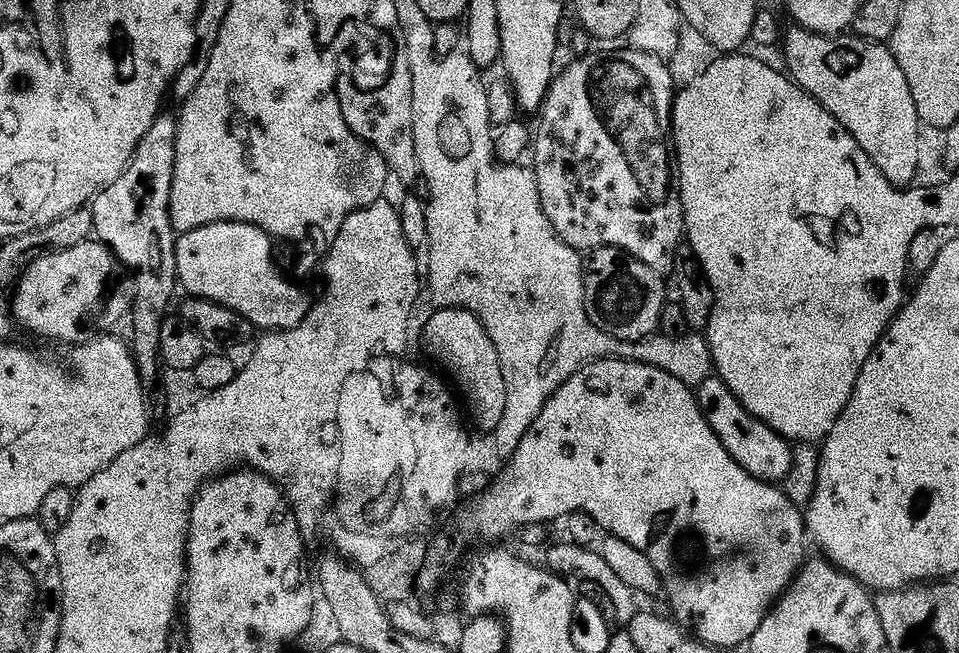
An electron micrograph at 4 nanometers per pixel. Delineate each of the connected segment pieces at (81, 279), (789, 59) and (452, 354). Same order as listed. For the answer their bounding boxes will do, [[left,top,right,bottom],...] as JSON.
[[10,239,118,346],[783,26,922,189],[424,308,506,434]]

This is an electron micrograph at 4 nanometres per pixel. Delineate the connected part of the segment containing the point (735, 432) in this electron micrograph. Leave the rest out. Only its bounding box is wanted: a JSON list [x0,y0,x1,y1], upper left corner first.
[695,374,793,485]

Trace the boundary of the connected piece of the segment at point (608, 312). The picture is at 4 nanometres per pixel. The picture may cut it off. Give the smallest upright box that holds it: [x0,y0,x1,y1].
[584,248,666,342]

